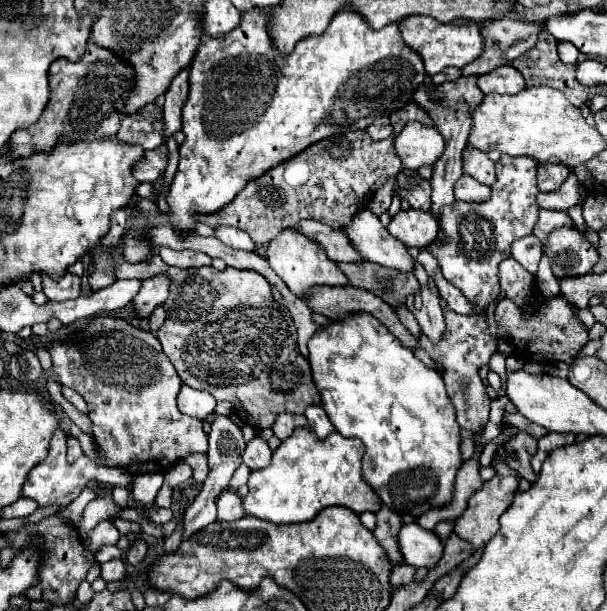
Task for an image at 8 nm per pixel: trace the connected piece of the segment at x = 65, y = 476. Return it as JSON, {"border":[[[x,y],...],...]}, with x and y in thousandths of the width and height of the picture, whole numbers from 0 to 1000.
{"border":[[[94,705],[84,718],[84,735],[81,735],[81,751],[64,758],[61,764],[51,768],[41,794],[38,794],[38,804],[35,804],[35,813],[44,813],[44,817],[54,817],[61,820],[68,830],[74,827],[114,827],[124,813],[130,813],[133,800],[150,791],[150,787],[166,787],[166,791],[180,791],[180,794],[193,794],[193,797],[209,797],[213,787],[216,787],[216,777],[196,764],[163,764],[157,761],[153,755],[147,755],[143,748],[133,748],[130,755],[124,755],[120,761],[110,758],[107,751],[107,722],[110,722],[110,712],[107,705]]]}

